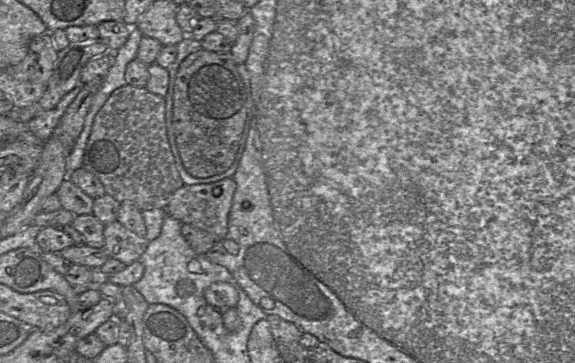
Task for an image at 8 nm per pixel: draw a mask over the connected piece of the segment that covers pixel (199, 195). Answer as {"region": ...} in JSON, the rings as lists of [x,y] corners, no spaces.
{"region":[[[224,178],[209,184],[183,185],[174,193],[165,211],[167,216],[214,235],[216,242],[221,241],[228,233],[229,215],[235,192],[236,182],[233,178]]]}

